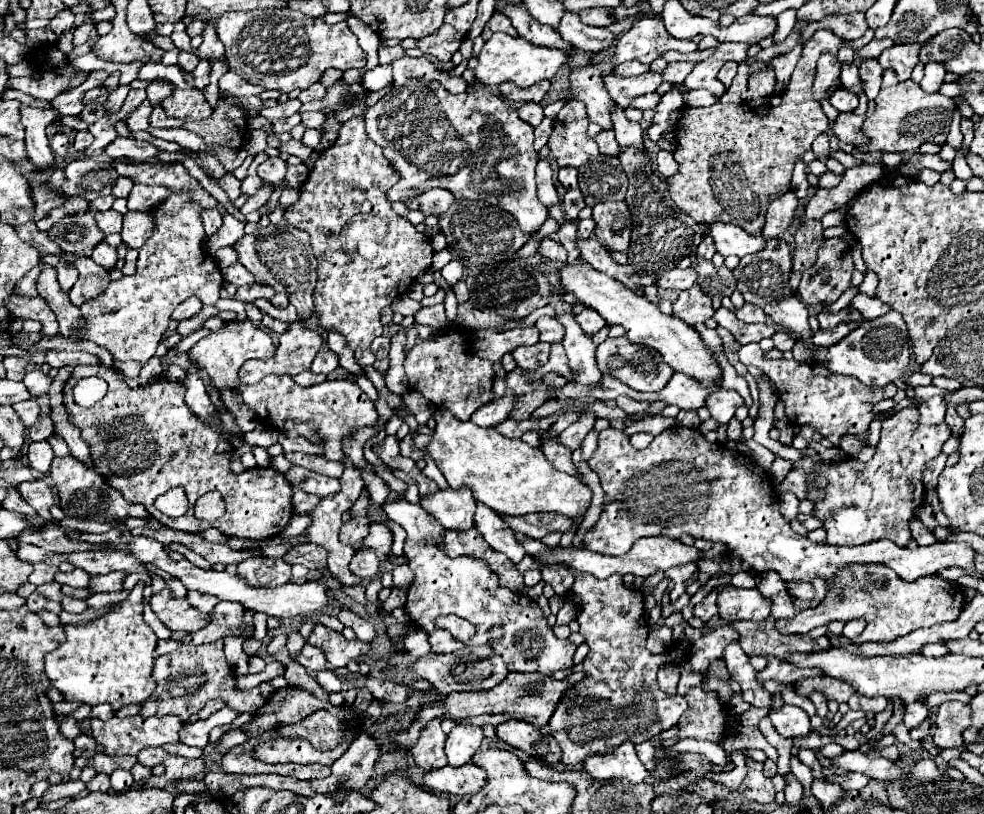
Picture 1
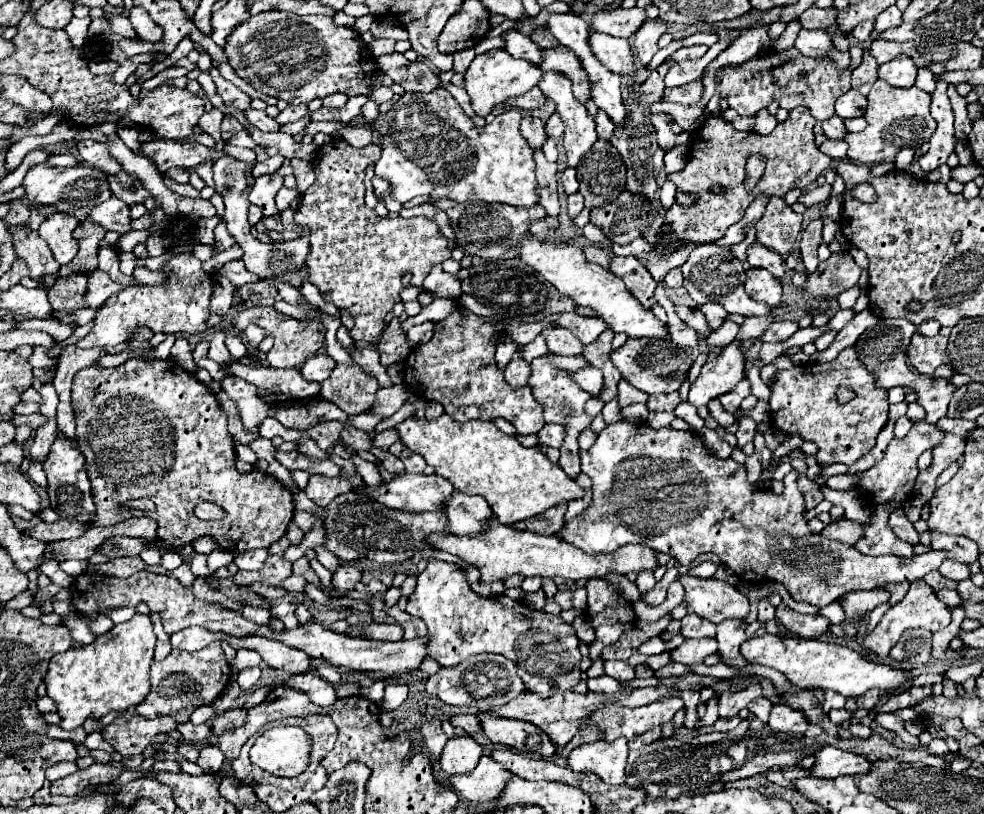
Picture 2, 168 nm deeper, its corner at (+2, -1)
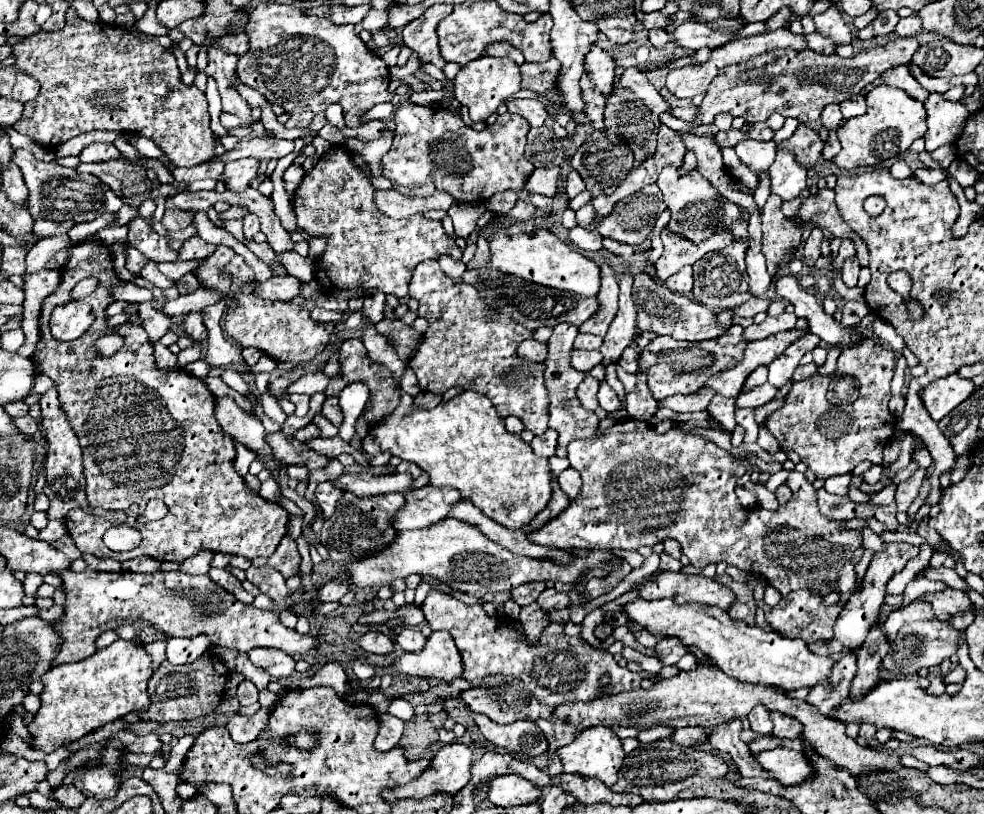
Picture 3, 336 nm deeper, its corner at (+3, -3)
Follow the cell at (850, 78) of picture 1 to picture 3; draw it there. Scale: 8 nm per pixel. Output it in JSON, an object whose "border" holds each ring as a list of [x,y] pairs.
{"border":[[[829,8],[815,16],[815,28],[819,34],[829,38],[835,46],[847,46],[851,44],[851,30],[843,22],[841,12],[837,8]]]}

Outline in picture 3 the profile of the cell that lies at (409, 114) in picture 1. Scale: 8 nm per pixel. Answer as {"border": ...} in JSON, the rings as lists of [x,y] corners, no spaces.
{"border":[[[405,102],[395,112],[395,138],[391,150],[381,158],[383,176],[397,182],[405,188],[415,188],[423,184],[435,184],[437,190],[449,192],[457,202],[485,202],[495,192],[513,190],[521,192],[535,170],[531,162],[525,158],[525,136],[529,132],[527,120],[519,118],[519,114],[503,114],[497,118],[493,126],[487,126],[481,132],[475,132],[467,126],[459,112],[451,112],[441,106],[419,106],[413,102]]]}

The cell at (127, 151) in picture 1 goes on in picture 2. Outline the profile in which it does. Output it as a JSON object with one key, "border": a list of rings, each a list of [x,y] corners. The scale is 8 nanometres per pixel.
{"border":[[[154,140],[148,144],[142,144],[142,150],[156,162],[156,168],[160,174],[164,174],[172,166],[190,168],[206,160],[216,162],[226,154],[224,150],[218,152],[214,148],[206,148],[194,142],[174,142],[174,140]]]}

